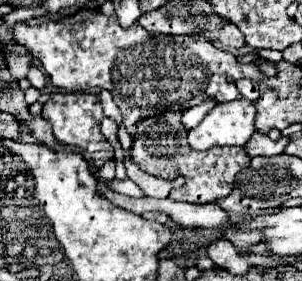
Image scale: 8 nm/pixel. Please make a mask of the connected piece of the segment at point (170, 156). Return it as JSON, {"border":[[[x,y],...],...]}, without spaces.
{"border":[[[160,112],[156,116],[148,116],[136,124],[136,136],[130,148],[130,160],[144,170],[146,174],[172,180],[178,174],[186,178],[182,188],[170,192],[168,198],[178,202],[192,202],[192,204],[208,204],[214,198],[228,196],[234,184],[236,172],[250,164],[250,156],[246,154],[244,146],[222,146],[210,150],[194,150],[188,144],[188,130],[182,124],[182,112]]]}

